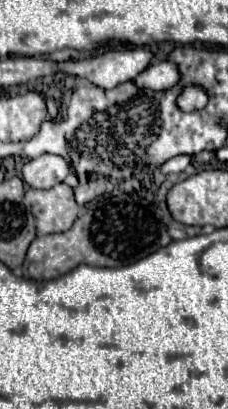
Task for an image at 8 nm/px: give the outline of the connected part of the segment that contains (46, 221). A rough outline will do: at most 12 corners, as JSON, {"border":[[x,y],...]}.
{"border":[[59,182],[27,190],[25,200],[37,234],[65,232],[79,206],[73,190]]}

